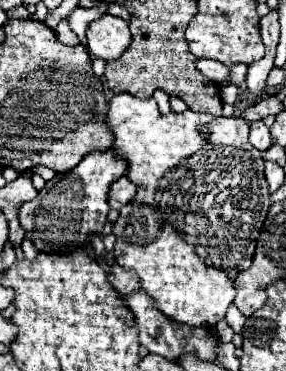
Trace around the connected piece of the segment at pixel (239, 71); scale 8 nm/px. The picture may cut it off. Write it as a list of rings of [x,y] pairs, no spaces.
[[[233,65],[229,79],[223,81],[223,83],[219,83],[219,85],[237,85],[239,87],[239,85],[243,85],[245,75],[247,75],[247,65]]]

